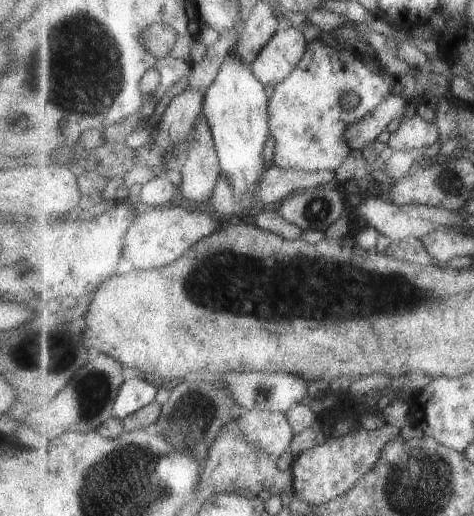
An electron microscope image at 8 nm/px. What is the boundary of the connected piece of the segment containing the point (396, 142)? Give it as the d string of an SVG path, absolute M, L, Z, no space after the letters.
M420 114L406 116L401 120L397 130L391 133L387 145L400 151L425 149L439 141L439 127L435 122L424 119Z

